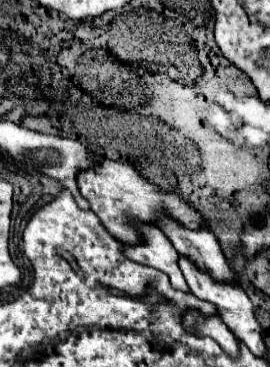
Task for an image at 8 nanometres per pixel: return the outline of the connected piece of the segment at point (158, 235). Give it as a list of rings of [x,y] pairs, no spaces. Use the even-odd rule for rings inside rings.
[[[154,227],[152,231],[148,231],[148,243],[134,245],[134,247],[126,245],[124,251],[132,261],[154,267],[158,271],[164,271],[170,277],[170,283],[174,289],[190,293],[190,289],[184,281],[184,275],[178,267],[178,253],[162,229]]]

